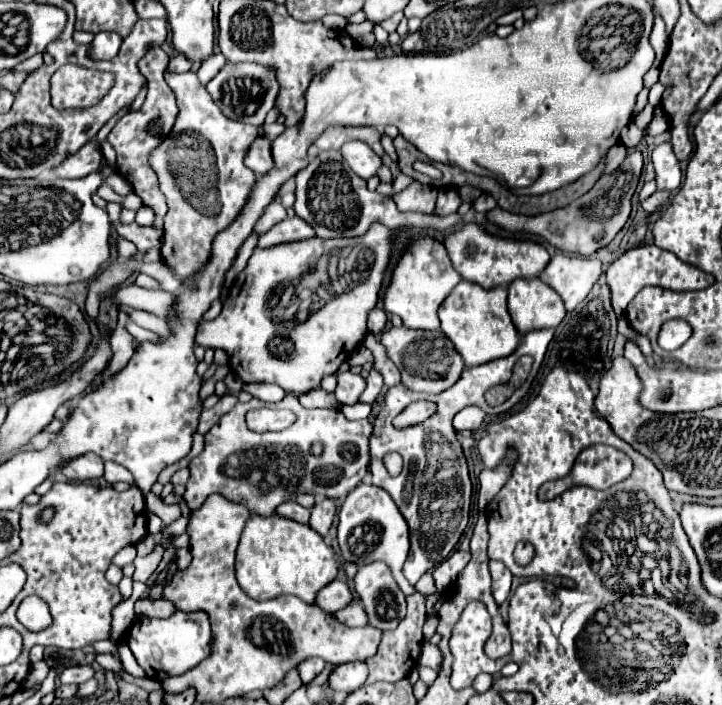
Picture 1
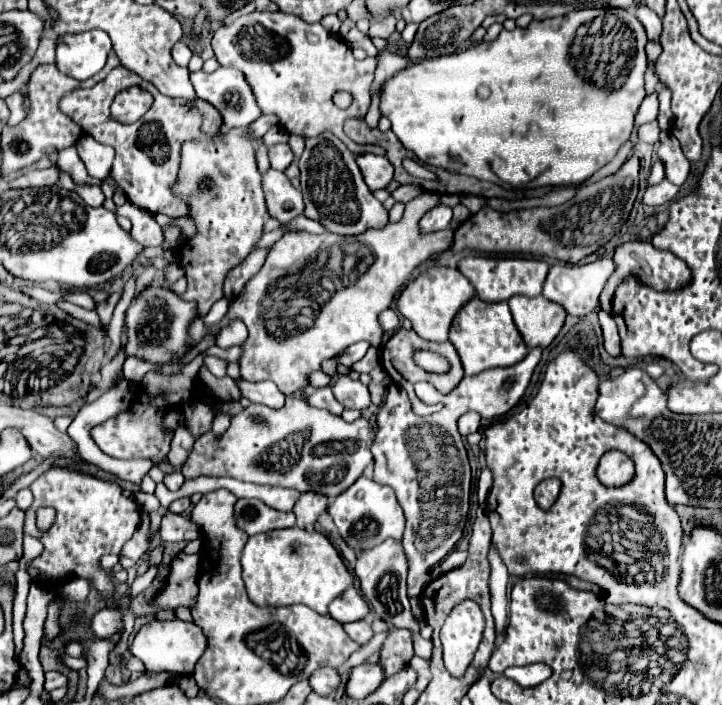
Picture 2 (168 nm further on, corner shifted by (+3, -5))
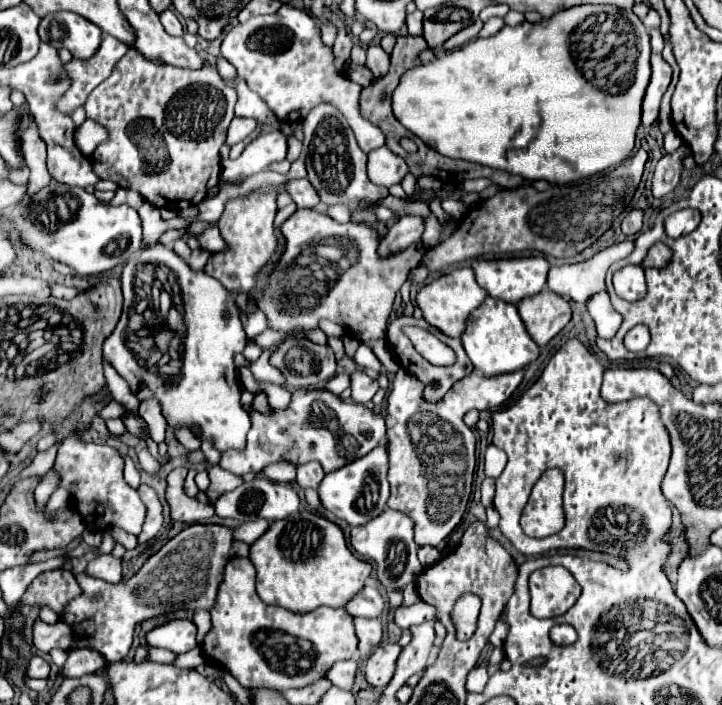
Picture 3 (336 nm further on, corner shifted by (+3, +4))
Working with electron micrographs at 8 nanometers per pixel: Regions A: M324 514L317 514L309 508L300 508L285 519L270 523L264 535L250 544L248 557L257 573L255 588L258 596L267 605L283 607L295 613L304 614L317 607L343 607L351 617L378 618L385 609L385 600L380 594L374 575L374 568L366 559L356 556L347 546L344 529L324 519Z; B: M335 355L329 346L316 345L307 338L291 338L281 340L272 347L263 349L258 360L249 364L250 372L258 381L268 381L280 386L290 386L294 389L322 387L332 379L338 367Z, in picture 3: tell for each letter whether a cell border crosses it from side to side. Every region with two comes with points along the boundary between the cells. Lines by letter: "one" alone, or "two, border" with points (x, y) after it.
A: two, border (370, 577), (362, 588), (345, 604), (345, 607)
B: two, border (284, 341), (270, 355), (269, 360), (282, 373), (285, 385)

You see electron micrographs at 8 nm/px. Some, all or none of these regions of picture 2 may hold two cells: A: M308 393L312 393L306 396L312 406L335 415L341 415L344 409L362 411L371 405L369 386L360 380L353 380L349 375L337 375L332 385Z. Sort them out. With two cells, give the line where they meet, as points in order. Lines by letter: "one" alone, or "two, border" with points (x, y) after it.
A: two, border (331, 385), (334, 397), (345, 408)

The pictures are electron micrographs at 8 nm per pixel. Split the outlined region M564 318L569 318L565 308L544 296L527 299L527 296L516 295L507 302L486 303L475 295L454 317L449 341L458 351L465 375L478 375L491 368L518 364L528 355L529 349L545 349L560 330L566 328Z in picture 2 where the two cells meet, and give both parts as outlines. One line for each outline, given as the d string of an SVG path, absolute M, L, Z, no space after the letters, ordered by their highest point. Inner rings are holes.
M476 295L454 317L449 330L449 341L458 351L465 375L478 375L491 368L514 366L529 352L510 313L509 304L486 303Z
M516 295L507 303L529 349L545 349L558 336L560 330L567 326L564 325L564 318L569 317L565 308L544 296L527 299L527 296Z

